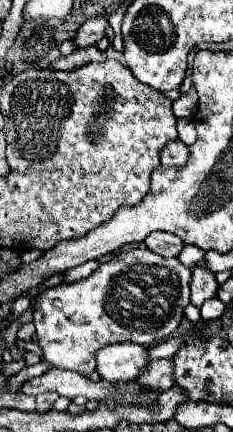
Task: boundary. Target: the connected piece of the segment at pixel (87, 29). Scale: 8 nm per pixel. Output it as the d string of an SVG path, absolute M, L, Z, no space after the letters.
M90 17L90 19L86 19L82 25L80 25L80 29L76 31L76 35L74 35L74 47L90 47L90 45L96 45L102 37L106 37L106 19L102 17Z

